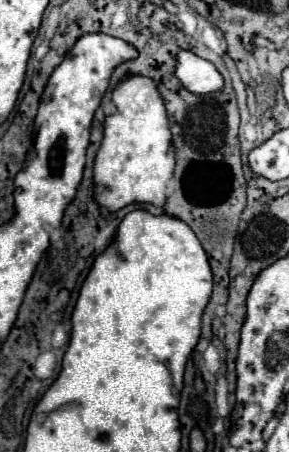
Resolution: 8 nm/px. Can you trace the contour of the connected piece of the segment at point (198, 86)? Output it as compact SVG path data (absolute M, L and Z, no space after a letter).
M188 49L176 53L174 75L184 85L184 89L188 89L194 95L206 95L224 89L224 77L216 69L216 65Z

